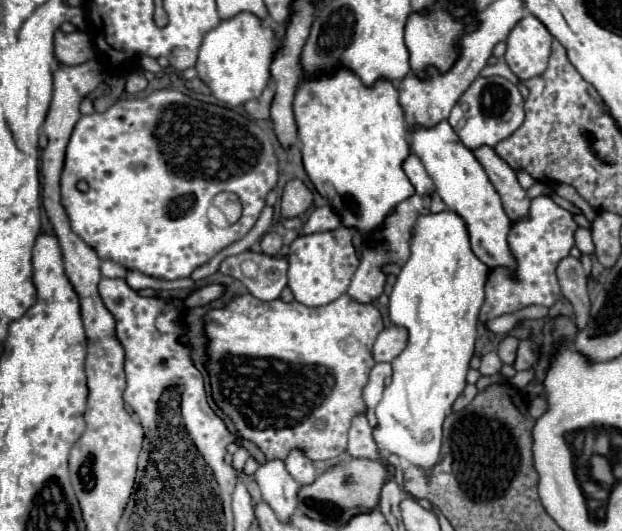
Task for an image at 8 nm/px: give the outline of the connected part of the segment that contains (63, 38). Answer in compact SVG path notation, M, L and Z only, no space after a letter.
M58 30L54 34L54 46L56 60L64 66L78 66L94 58L94 44L84 32L64 34L62 30Z

